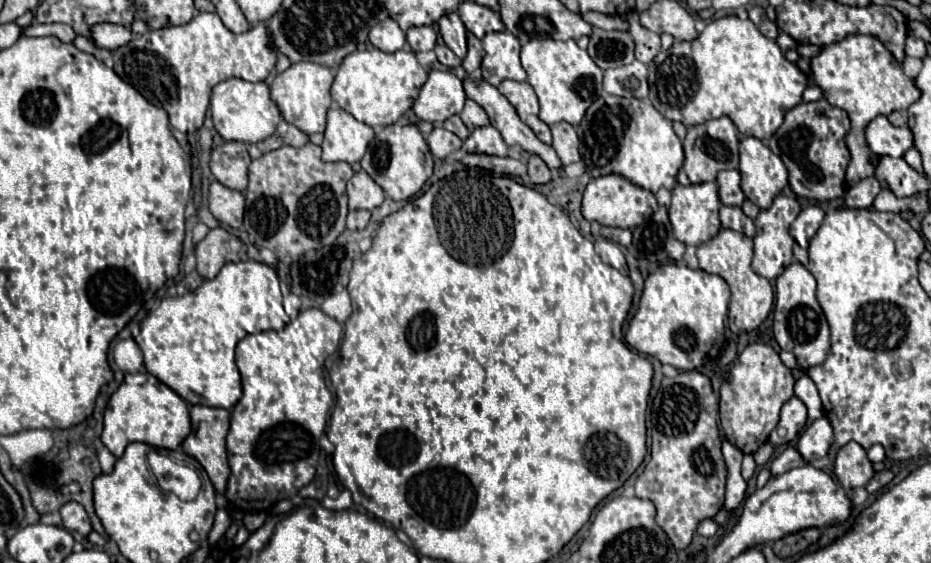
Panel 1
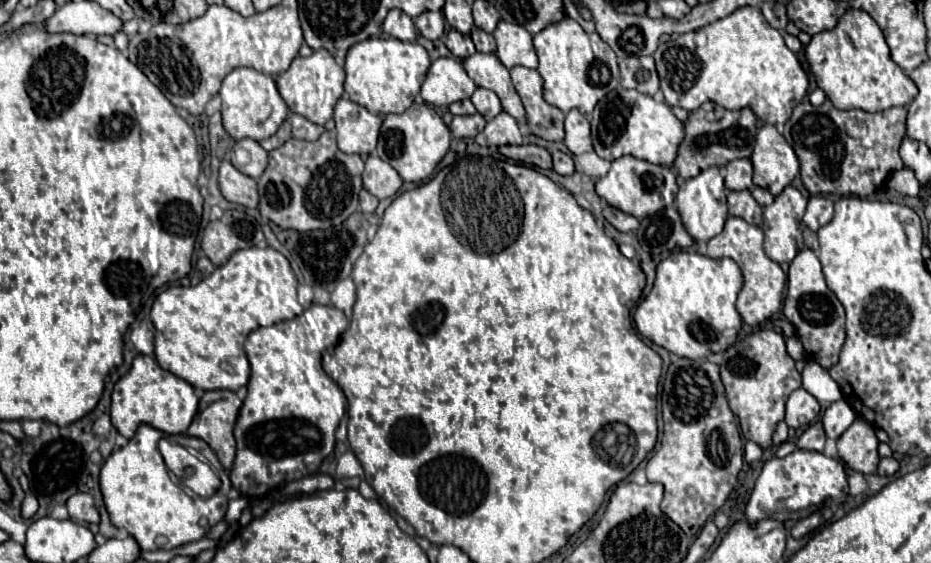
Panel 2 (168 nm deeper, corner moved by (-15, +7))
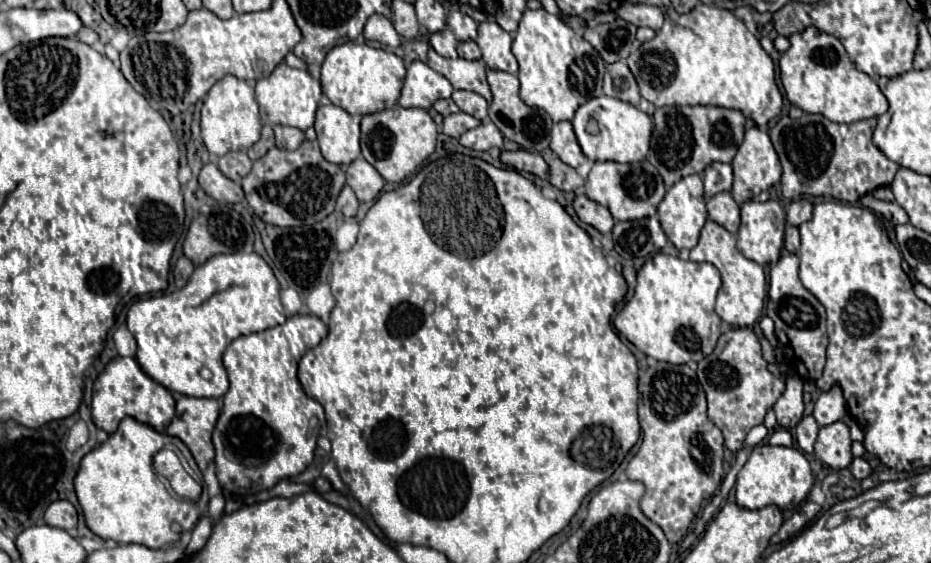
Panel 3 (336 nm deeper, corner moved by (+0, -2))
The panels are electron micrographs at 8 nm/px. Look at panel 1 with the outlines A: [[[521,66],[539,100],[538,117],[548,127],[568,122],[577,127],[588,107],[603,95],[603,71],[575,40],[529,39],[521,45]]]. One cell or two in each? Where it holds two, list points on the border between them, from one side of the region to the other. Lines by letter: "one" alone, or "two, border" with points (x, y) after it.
A: one

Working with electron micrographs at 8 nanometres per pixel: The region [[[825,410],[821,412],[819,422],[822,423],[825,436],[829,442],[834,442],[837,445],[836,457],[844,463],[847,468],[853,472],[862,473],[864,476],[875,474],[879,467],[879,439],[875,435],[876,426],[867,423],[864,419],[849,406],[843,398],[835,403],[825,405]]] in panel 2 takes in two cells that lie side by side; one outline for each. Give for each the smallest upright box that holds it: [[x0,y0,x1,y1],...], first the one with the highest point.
[[819,398,858,442],[834,416,879,476]]

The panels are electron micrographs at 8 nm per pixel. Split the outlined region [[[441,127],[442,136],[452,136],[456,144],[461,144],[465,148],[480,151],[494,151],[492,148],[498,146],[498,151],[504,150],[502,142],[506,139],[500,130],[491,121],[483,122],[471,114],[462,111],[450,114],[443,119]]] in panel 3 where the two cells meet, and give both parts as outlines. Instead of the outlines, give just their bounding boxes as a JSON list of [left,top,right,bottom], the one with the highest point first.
[[441,111,483,141],[455,121,506,152]]

